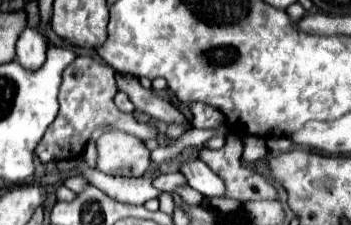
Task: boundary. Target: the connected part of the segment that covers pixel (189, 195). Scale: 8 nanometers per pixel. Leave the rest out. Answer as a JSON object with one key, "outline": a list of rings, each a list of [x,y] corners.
{"outline":[[[187,185],[187,189],[185,189],[185,187],[181,187],[177,193],[183,197],[183,201],[185,201],[185,203],[189,203],[189,205],[201,205],[201,201],[199,201],[199,199],[203,199],[203,195],[201,195],[201,193],[197,193],[195,189],[191,189],[189,185]]]}

